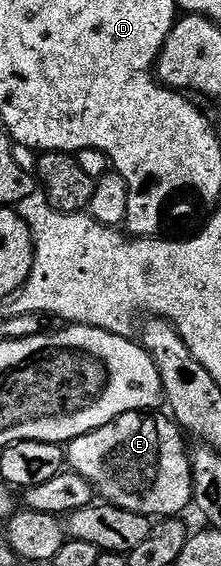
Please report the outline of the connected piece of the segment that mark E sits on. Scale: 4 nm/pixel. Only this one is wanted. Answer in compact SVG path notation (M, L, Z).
M143 412L127 413L122 415L118 419L114 419L110 423L106 423L102 427L98 427L94 431L90 431L86 435L81 437L75 437L73 441L67 442L66 445L66 461L69 466L75 472L81 473L84 478L92 484L92 488L96 490L97 494L107 504L117 505L119 509L125 509L126 511L134 511L135 513L141 513L147 517L153 519L163 519L165 517L175 517L183 514L183 509L187 505L191 506L194 501L194 486L192 483L192 459L190 456L190 449L184 446L184 440L186 440L185 434L182 432L179 425L171 416L165 415L165 417L156 417L160 415L145 415Z

